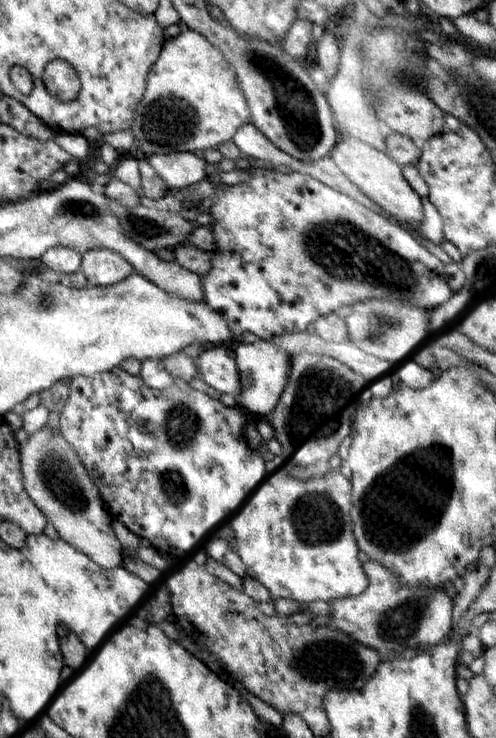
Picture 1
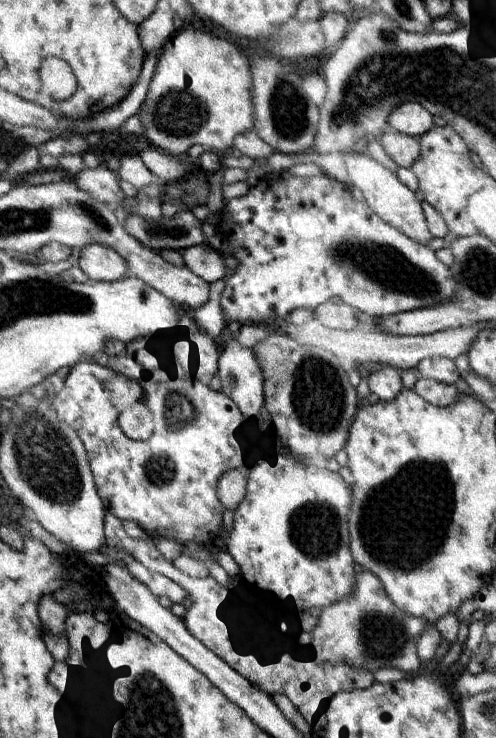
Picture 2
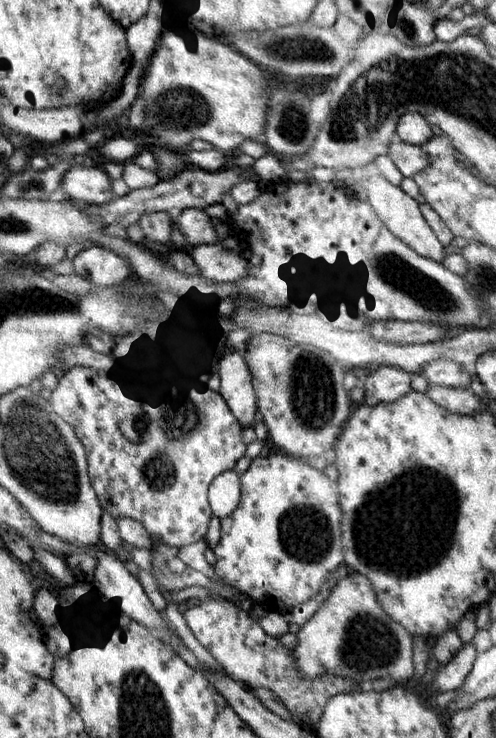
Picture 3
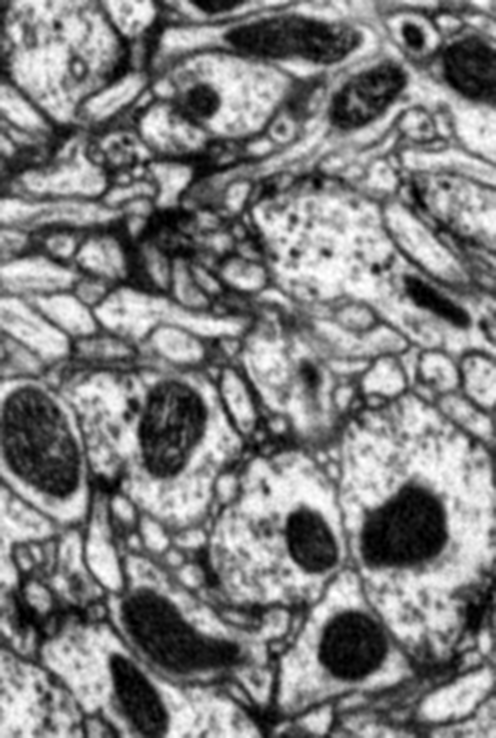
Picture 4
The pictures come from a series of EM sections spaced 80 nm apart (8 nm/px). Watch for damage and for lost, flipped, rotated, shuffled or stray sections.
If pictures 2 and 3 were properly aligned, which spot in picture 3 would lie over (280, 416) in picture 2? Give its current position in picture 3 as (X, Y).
(274, 418)

